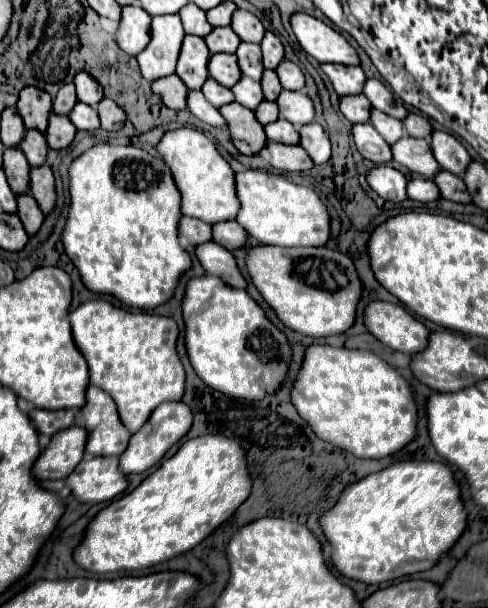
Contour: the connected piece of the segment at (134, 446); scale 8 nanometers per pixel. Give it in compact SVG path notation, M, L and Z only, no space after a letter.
M167 402L167 404L161 404L153 414L151 414L151 420L147 420L147 424L135 432L131 436L131 442L129 442L129 448L127 452L123 452L121 456L121 468L125 474L139 474L139 472L145 472L149 468L153 468L165 454L167 450L177 444L193 426L193 410L191 406L187 406L185 402Z

